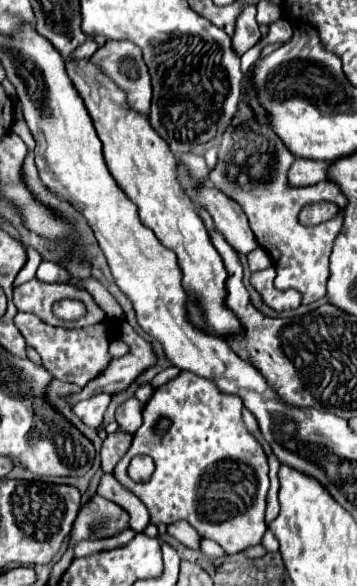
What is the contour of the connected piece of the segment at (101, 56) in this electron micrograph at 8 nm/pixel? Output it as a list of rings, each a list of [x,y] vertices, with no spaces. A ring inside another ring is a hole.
[[[107,41],[91,57],[129,97],[129,105],[147,113],[151,107],[151,79],[141,49],[129,41]]]

